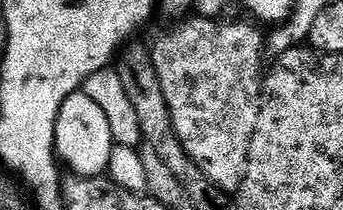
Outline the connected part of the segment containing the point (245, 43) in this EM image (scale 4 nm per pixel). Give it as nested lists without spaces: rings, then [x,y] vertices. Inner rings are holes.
[[[219,17],[194,18],[188,18],[180,31],[167,31],[153,43],[151,60],[157,69],[161,89],[165,89],[165,101],[169,105],[171,120],[185,153],[193,157],[201,173],[205,173],[213,185],[222,191],[235,193],[243,184],[249,161],[249,145],[257,129],[259,104],[263,101],[265,35],[258,31],[258,26],[250,27],[247,23],[222,23],[224,20]]]

